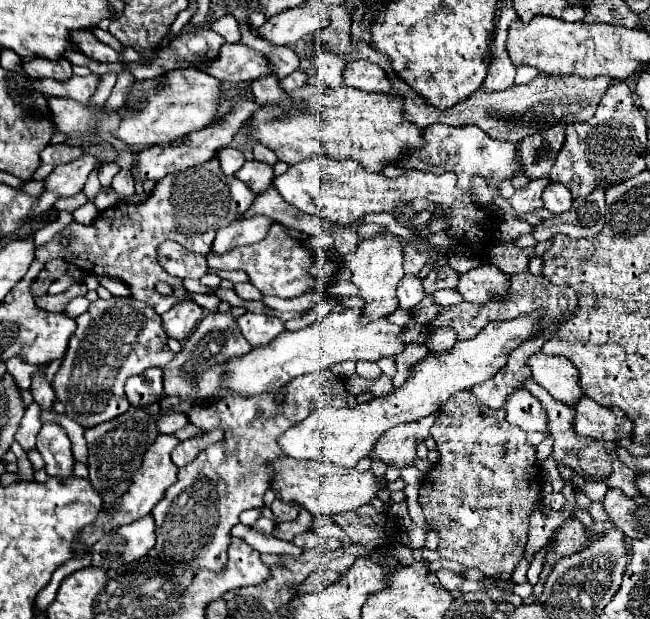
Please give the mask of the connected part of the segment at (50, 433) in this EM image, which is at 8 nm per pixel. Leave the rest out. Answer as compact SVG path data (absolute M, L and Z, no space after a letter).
M45 423L37 435L37 449L45 461L45 471L51 477L69 477L73 469L71 441L67 431L57 423Z

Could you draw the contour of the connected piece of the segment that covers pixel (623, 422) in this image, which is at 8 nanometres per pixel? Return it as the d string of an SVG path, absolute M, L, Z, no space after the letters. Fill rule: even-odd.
M583 397L575 405L575 431L603 443L619 443L633 437L633 421L629 421L621 409L603 407Z

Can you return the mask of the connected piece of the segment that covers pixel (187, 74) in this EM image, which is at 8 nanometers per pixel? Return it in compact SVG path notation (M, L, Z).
M177 69L167 73L167 87L161 91L151 91L157 79L151 81L137 81L131 87L127 101L141 101L145 99L145 109L137 113L137 117L125 117L121 121L115 137L125 141L127 145L183 145L183 141L193 133L201 131L215 121L219 121L219 97L221 97L221 81L211 77L205 71L197 69Z

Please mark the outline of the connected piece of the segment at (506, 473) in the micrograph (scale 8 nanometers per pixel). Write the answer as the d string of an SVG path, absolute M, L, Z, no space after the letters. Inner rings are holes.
M471 391L455 393L439 411L431 435L437 441L439 463L421 479L419 503L425 519L439 533L437 553L443 559L457 561L465 567L477 567L489 577L509 579L517 563L523 559L529 531L529 515L541 503L543 473L537 465L537 447L527 443L523 429L507 423L503 409L489 409L473 397Z

